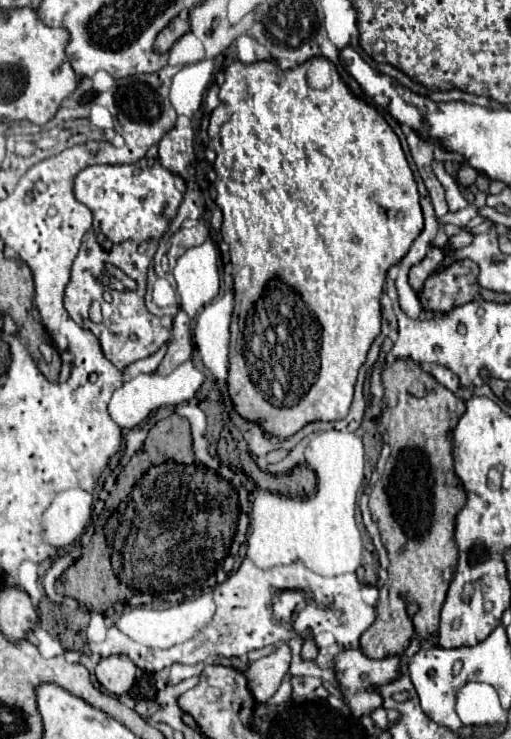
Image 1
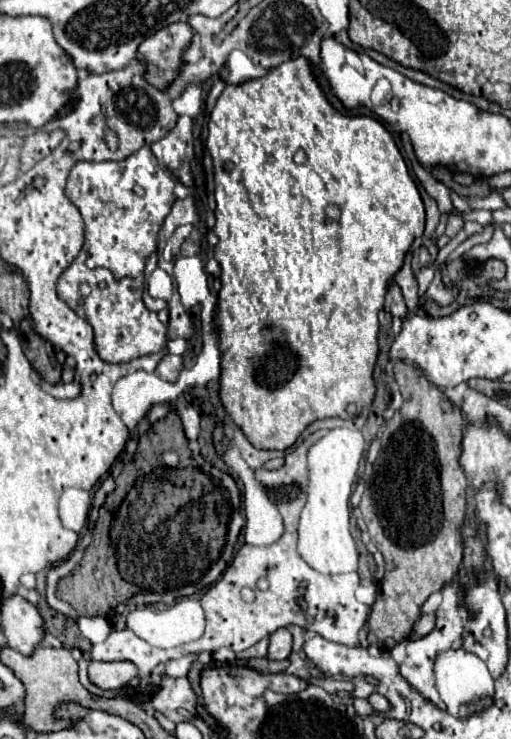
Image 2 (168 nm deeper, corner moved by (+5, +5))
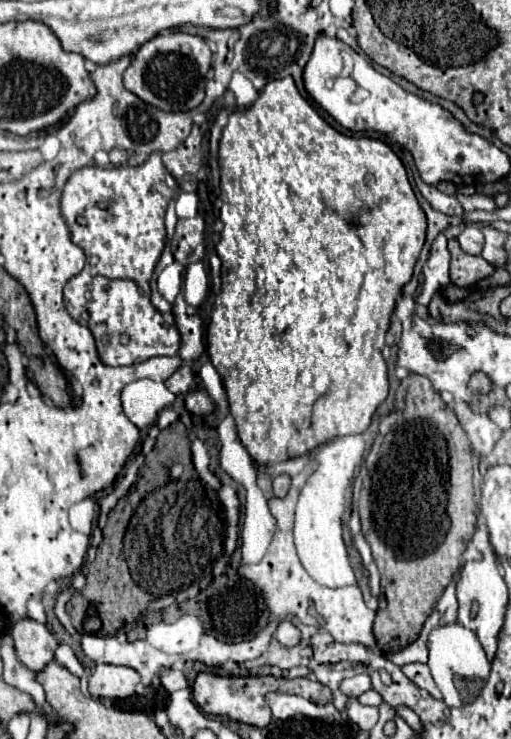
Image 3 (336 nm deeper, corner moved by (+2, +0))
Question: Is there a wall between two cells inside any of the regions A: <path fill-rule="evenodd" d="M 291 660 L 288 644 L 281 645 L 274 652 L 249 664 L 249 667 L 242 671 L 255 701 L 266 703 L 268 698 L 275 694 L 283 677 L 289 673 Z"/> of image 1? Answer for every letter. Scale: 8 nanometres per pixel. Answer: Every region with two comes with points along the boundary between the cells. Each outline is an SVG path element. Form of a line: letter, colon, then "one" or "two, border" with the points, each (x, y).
A: one

